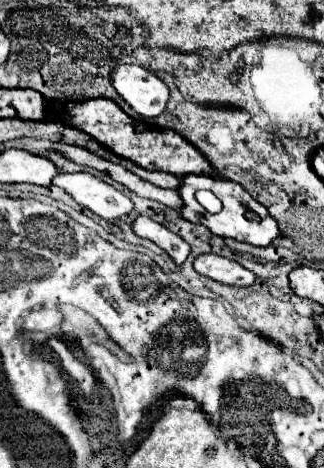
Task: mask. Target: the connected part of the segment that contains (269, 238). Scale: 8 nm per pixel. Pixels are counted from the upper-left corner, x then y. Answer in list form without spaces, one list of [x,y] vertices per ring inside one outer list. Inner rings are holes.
[[[185,176],[183,178],[183,184],[179,188],[179,194],[183,198],[183,218],[187,218],[189,222],[193,224],[203,224],[207,226],[213,234],[217,236],[223,236],[223,238],[233,238],[233,240],[239,240],[239,242],[247,242],[247,244],[253,244],[253,246],[269,246],[273,244],[275,238],[279,238],[279,226],[277,222],[269,216],[267,208],[263,208],[263,204],[259,204],[257,200],[253,200],[245,188],[241,188],[237,182],[229,182],[225,178],[215,178],[215,176]],[[197,190],[211,190],[221,202],[223,202],[223,210],[219,214],[209,214],[195,198],[195,192]]]

